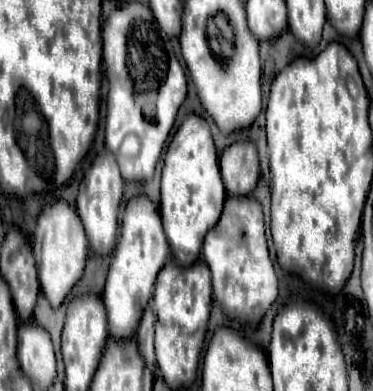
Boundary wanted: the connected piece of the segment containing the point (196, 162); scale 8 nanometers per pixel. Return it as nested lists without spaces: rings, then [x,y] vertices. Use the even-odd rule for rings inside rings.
[[[188,115],[174,133],[162,167],[162,199],[160,217],[174,261],[180,267],[190,267],[198,261],[204,235],[218,223],[226,189],[218,169],[218,153],[210,135],[208,123],[198,115]]]

